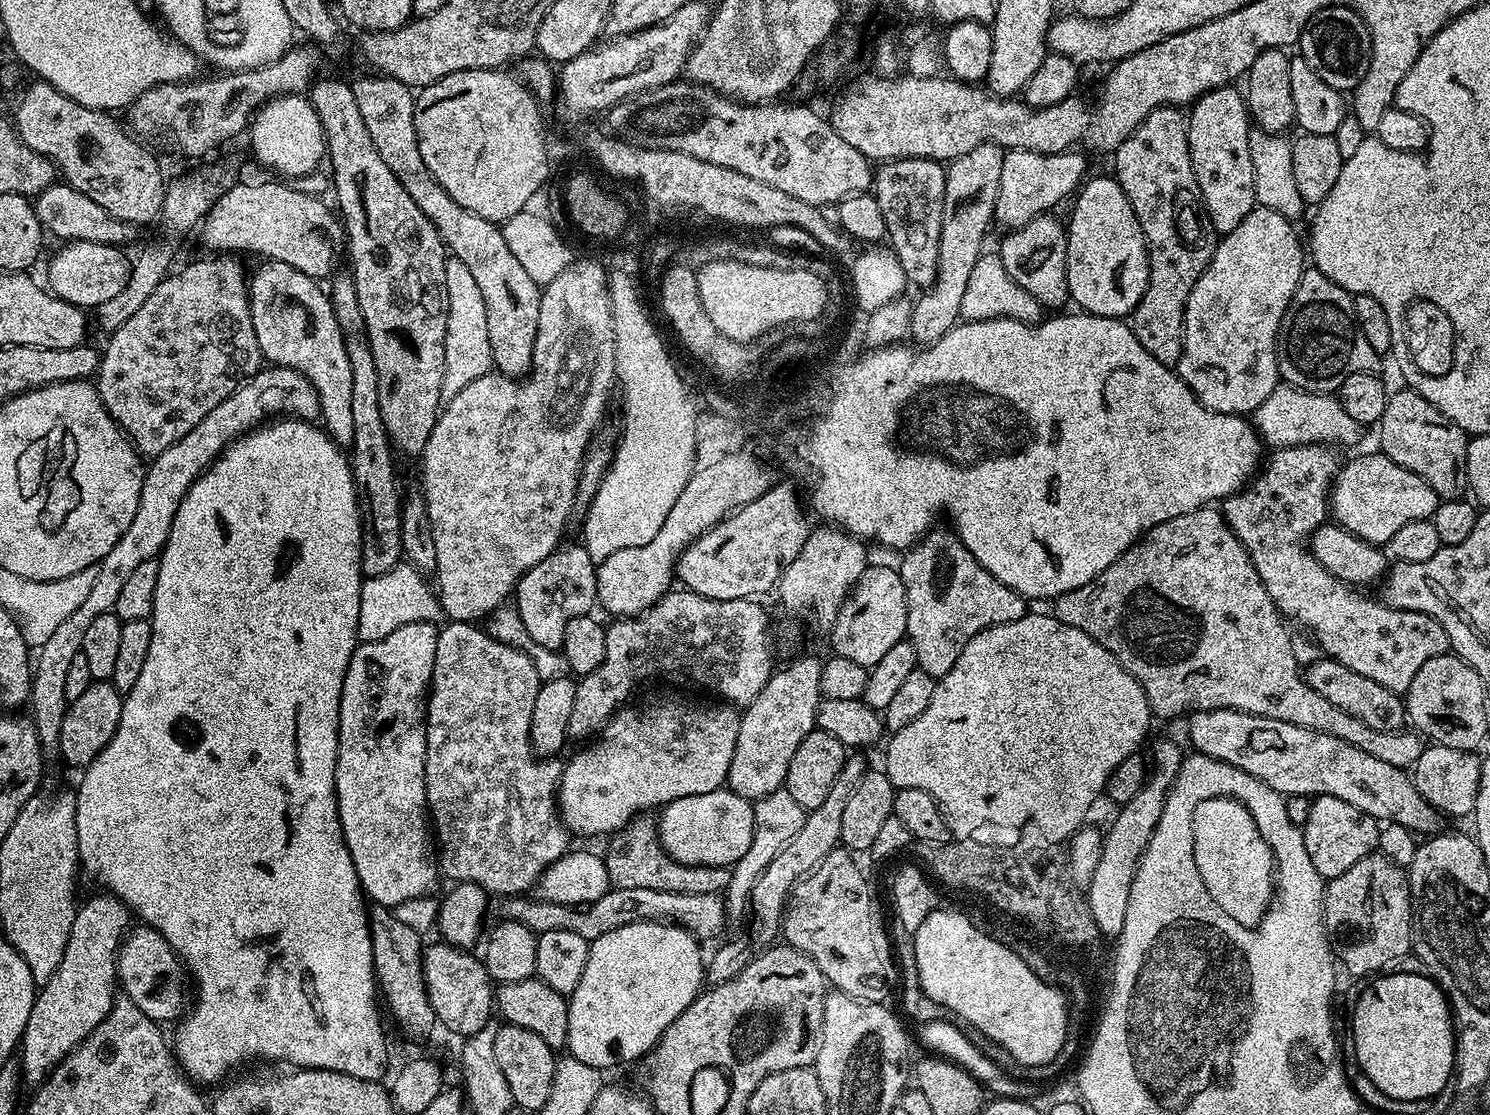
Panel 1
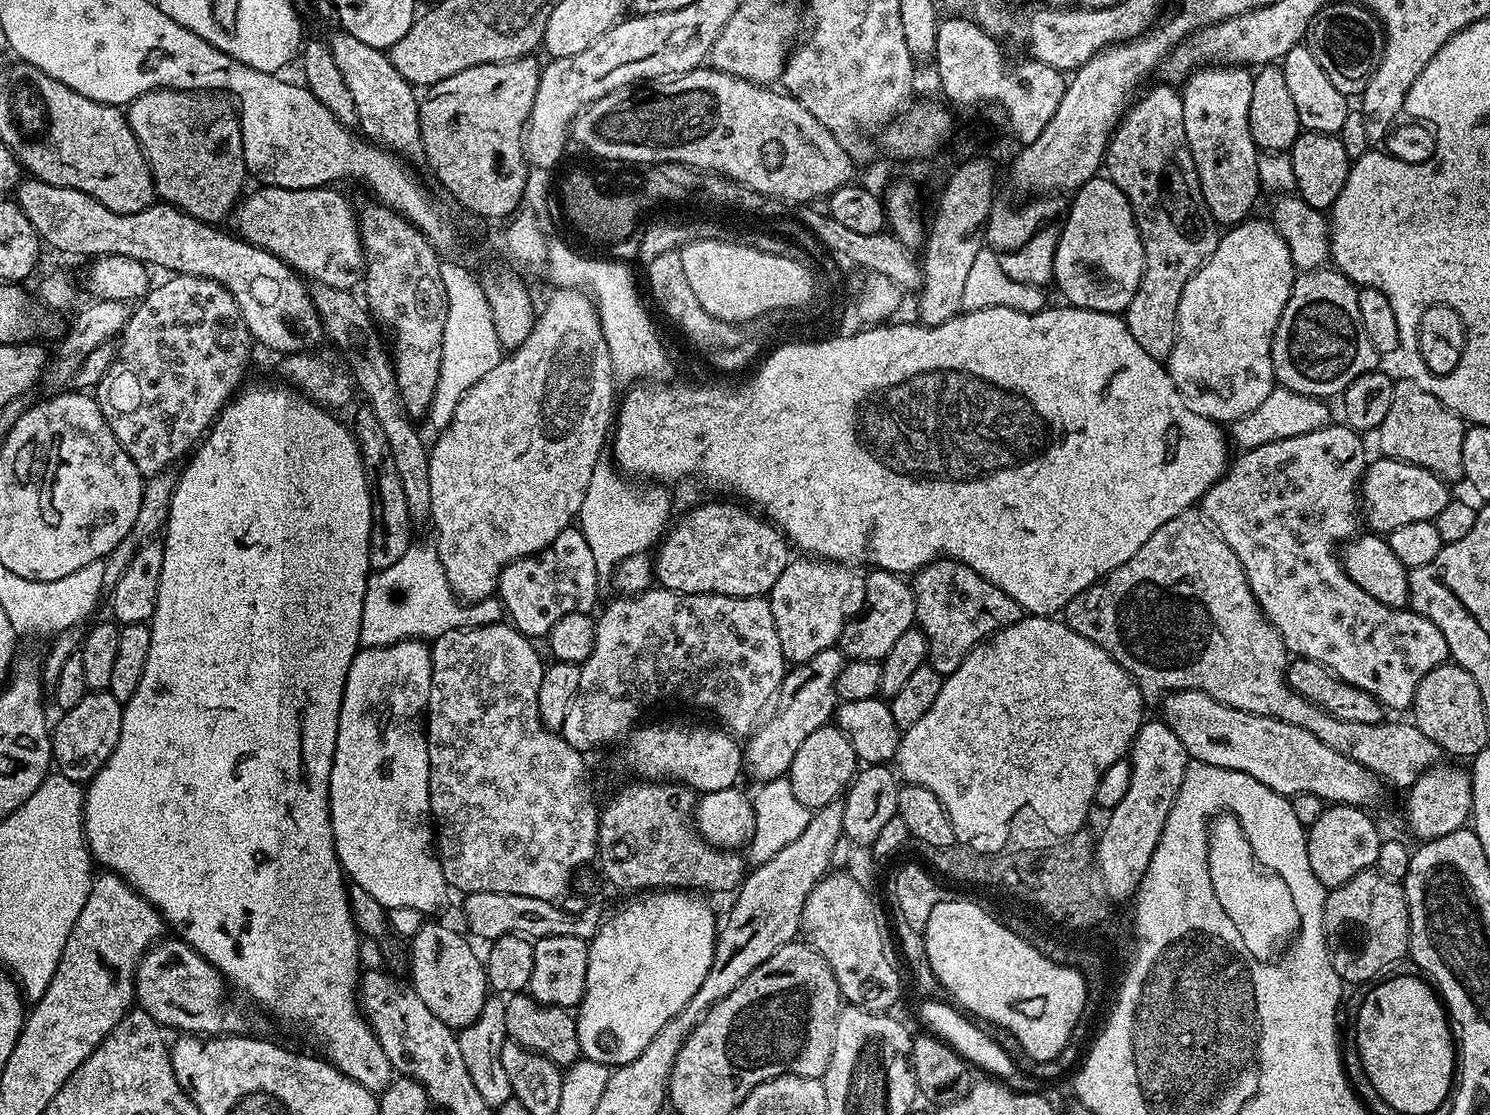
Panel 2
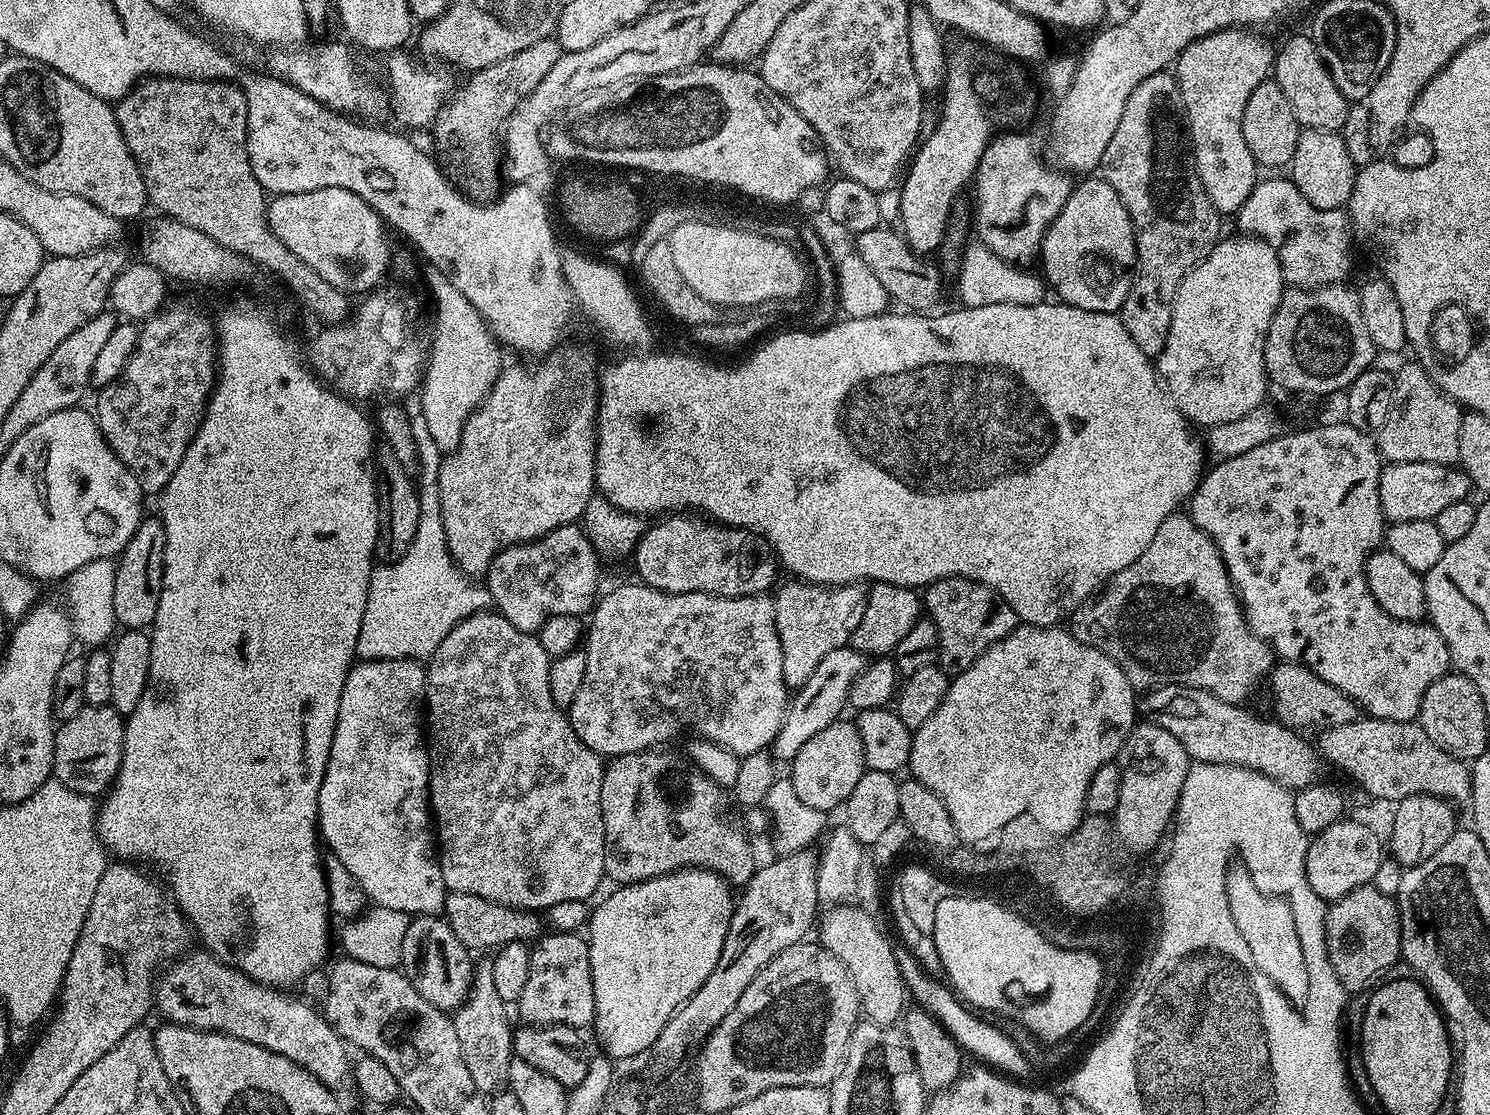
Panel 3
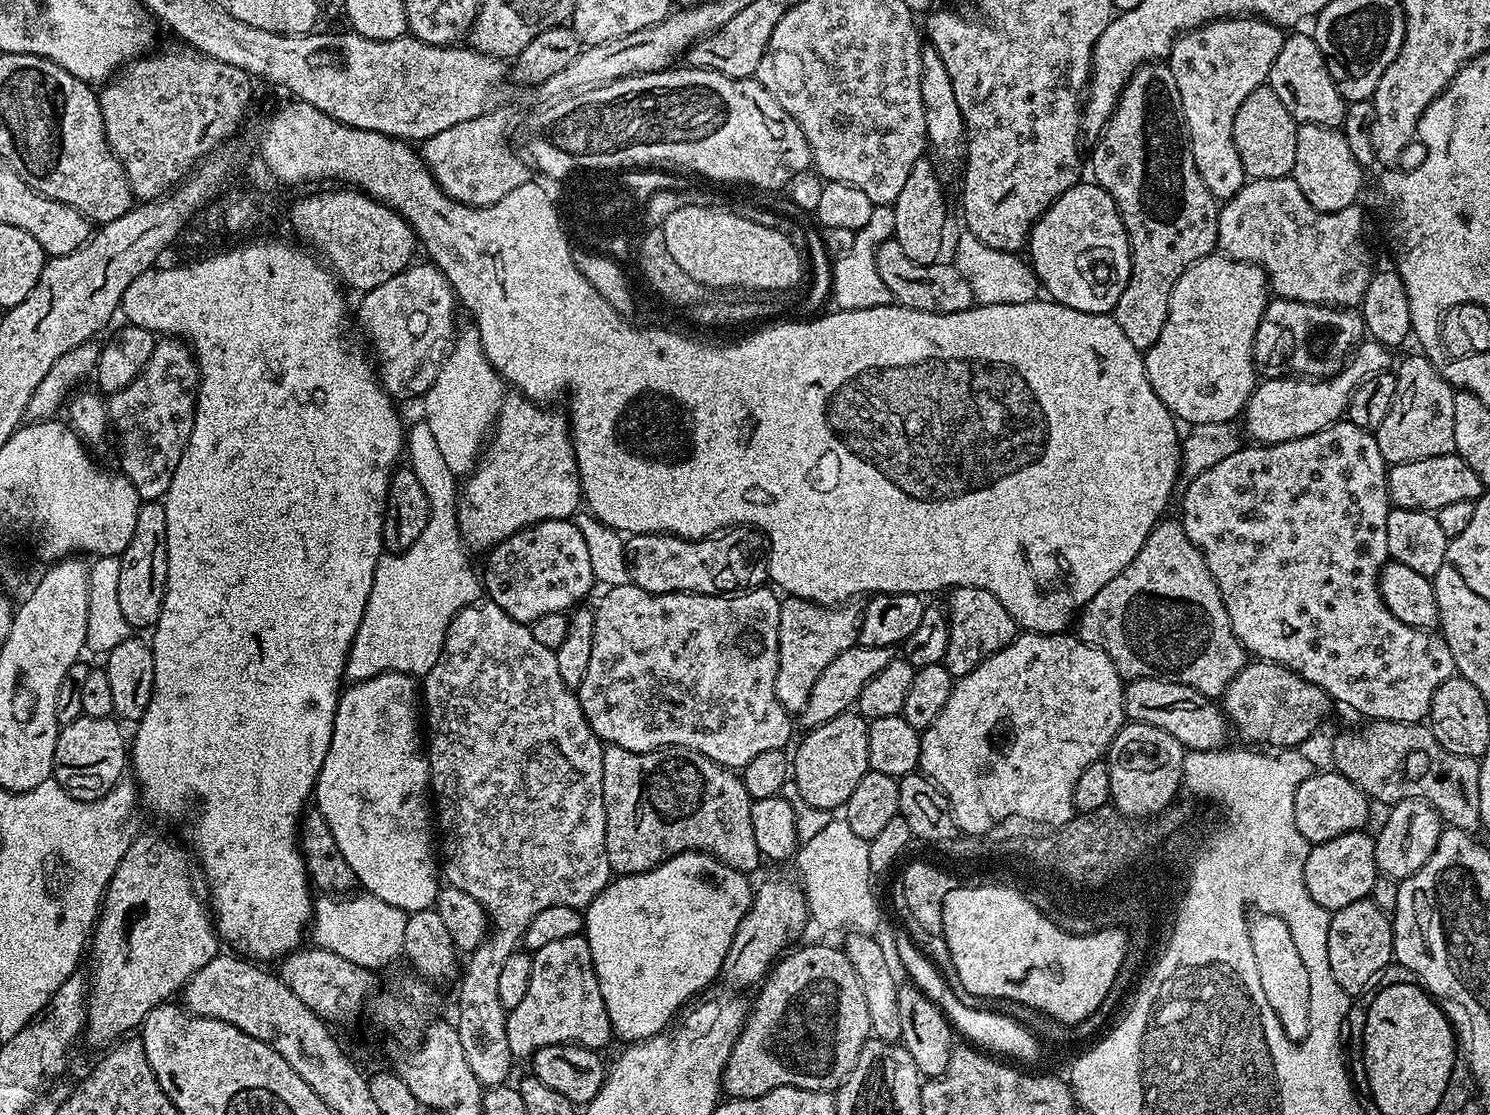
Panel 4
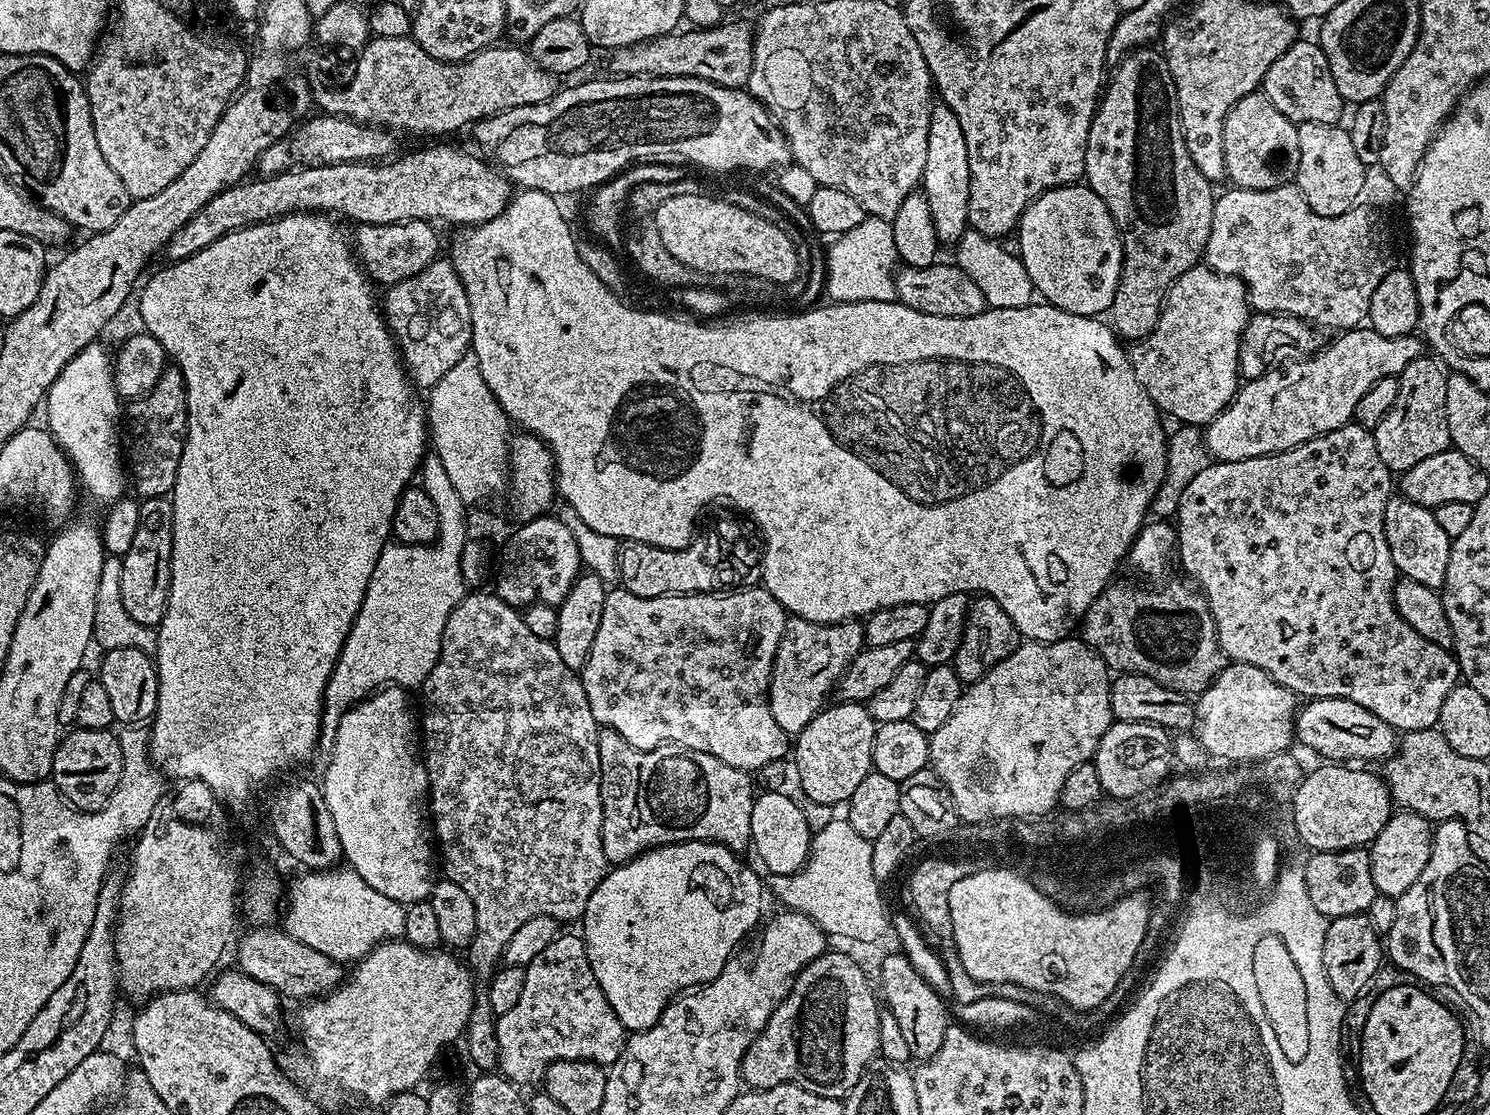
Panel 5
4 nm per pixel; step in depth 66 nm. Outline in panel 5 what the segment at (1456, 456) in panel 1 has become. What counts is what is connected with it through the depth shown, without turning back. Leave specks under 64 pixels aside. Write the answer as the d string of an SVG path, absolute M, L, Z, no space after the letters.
M1428 354L1414 358L1414 362L1410 362L1410 366L1400 372L1398 402L1394 402L1386 418L1382 418L1382 422L1378 422L1374 430L1378 458L1386 462L1389 472L1403 474L1410 470L1410 466L1418 466L1418 462L1423 462L1434 454L1449 451L1452 439L1450 426L1446 422L1448 377L1445 365Z

